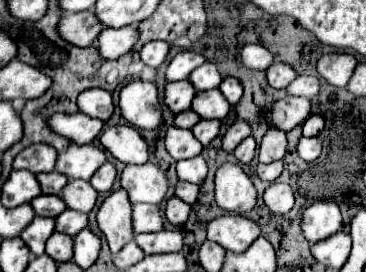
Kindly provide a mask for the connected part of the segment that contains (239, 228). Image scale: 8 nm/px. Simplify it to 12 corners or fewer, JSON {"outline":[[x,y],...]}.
{"outline":[[238,214],[208,224],[208,240],[244,252],[260,228]]}

